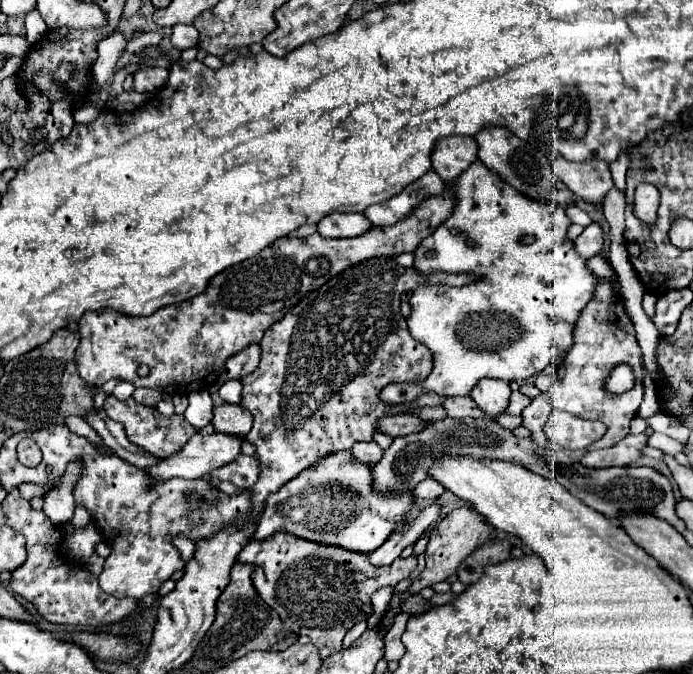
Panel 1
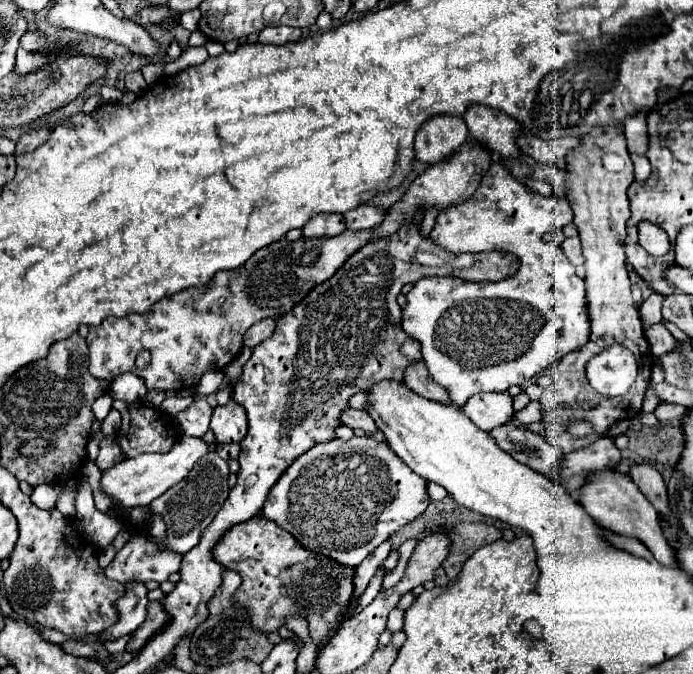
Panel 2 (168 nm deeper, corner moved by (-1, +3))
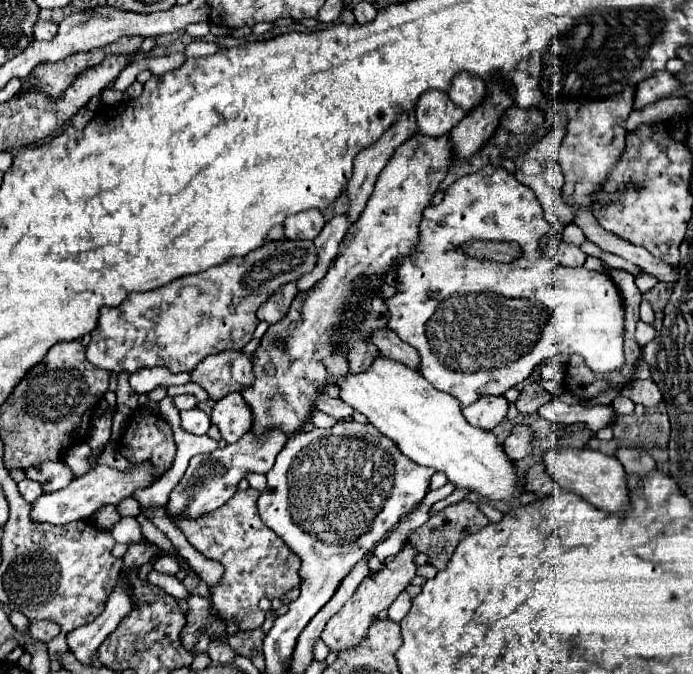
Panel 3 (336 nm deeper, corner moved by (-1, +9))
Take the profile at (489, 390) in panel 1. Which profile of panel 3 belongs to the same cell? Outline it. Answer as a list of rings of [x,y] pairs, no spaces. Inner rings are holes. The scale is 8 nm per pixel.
[[[479,398],[471,406],[463,408],[463,418],[481,430],[493,430],[507,414],[507,400],[499,398]]]

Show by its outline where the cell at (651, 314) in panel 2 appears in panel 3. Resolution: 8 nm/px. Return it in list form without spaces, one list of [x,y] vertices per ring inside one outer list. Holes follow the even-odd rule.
[[[639,322],[637,330],[635,330],[635,340],[637,340],[637,344],[639,344],[639,346],[645,346],[651,338],[655,338],[655,328],[649,326],[649,324],[645,324],[645,322]]]

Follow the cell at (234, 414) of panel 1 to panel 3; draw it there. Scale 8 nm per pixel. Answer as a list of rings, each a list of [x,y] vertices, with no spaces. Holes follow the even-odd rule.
[[[233,392],[213,406],[211,422],[221,430],[223,440],[227,440],[227,444],[233,444],[243,434],[247,434],[247,430],[251,430],[253,414],[243,396],[239,392]]]

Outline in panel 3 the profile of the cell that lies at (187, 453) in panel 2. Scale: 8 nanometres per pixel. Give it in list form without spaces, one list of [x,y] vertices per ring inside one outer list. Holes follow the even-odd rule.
[[[149,464],[131,466],[131,472],[119,472],[109,466],[93,466],[87,474],[75,478],[65,490],[57,490],[51,494],[41,494],[33,504],[31,504],[31,522],[35,524],[69,524],[75,520],[85,520],[89,518],[95,510],[99,510],[105,504],[119,504],[123,498],[131,496],[133,490],[137,488],[147,488],[151,486],[153,480],[153,468]]]

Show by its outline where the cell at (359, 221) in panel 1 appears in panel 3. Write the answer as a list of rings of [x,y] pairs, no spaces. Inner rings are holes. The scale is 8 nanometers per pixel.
[[[305,210],[301,214],[293,214],[285,218],[283,232],[289,240],[313,240],[315,234],[325,226],[325,220],[319,210]]]

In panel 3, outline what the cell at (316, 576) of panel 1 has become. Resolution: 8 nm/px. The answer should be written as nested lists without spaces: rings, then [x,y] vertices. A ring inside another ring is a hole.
[[[253,488],[237,490],[237,494],[221,508],[195,520],[181,518],[177,524],[197,552],[223,564],[225,572],[221,580],[209,590],[211,604],[223,614],[223,618],[235,616],[241,630],[253,630],[263,624],[265,616],[259,608],[261,594],[265,594],[267,600],[273,600],[277,596],[285,596],[291,588],[301,586],[299,556],[295,556],[293,550],[261,522],[257,498],[259,492]]]

